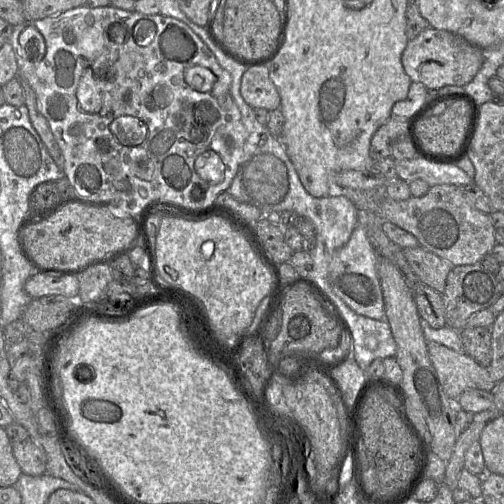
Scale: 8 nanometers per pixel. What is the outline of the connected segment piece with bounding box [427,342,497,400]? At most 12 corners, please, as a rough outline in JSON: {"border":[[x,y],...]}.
{"border":[[437,342],[427,350],[439,383],[457,400],[468,389],[493,391],[488,367]]}

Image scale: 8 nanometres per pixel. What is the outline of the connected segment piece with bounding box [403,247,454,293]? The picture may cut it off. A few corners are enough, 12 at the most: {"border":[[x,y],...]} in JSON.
{"border":[[422,247],[403,254],[422,283],[444,291],[453,265]]}

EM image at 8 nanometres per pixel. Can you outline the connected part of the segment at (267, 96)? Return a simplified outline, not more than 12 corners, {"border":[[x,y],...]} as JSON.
{"border":[[268,65],[248,67],[241,95],[254,109],[281,105]]}

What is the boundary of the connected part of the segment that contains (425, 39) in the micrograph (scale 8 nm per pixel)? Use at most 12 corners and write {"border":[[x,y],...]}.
{"border":[[427,27],[408,40],[401,62],[429,91],[463,87],[483,50]]}

